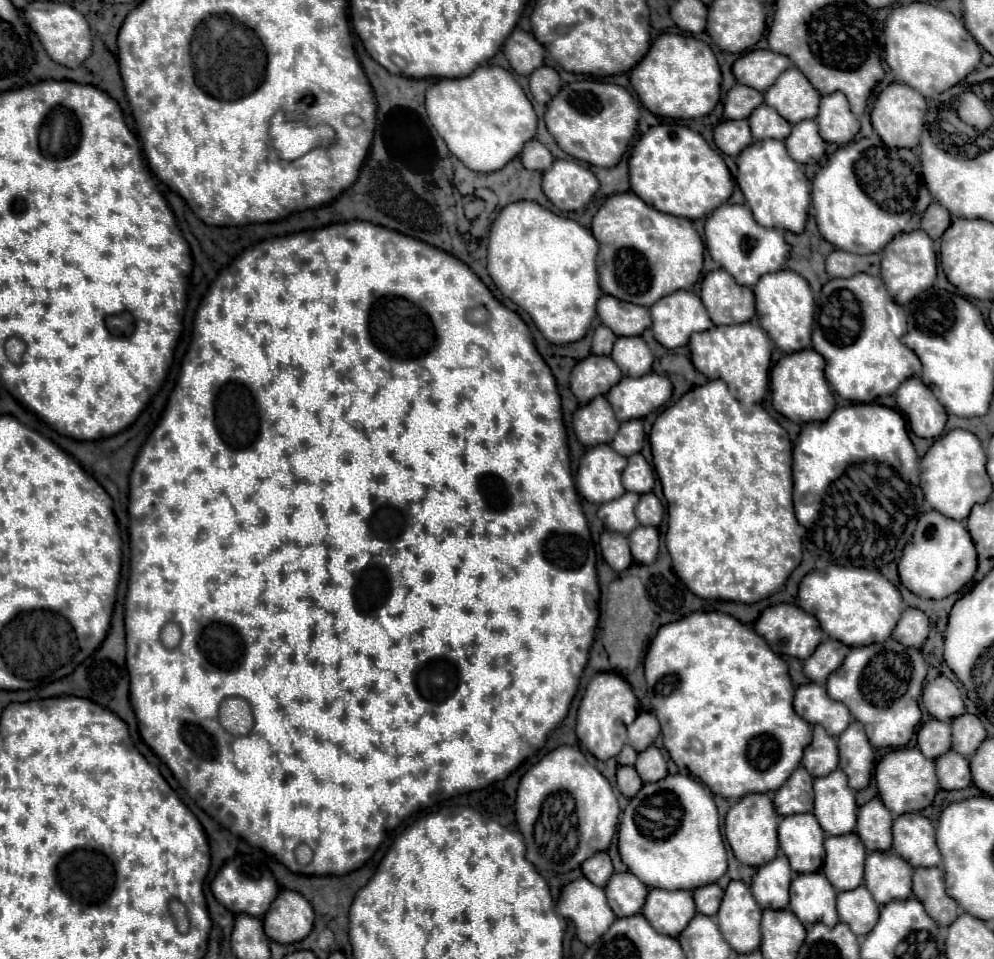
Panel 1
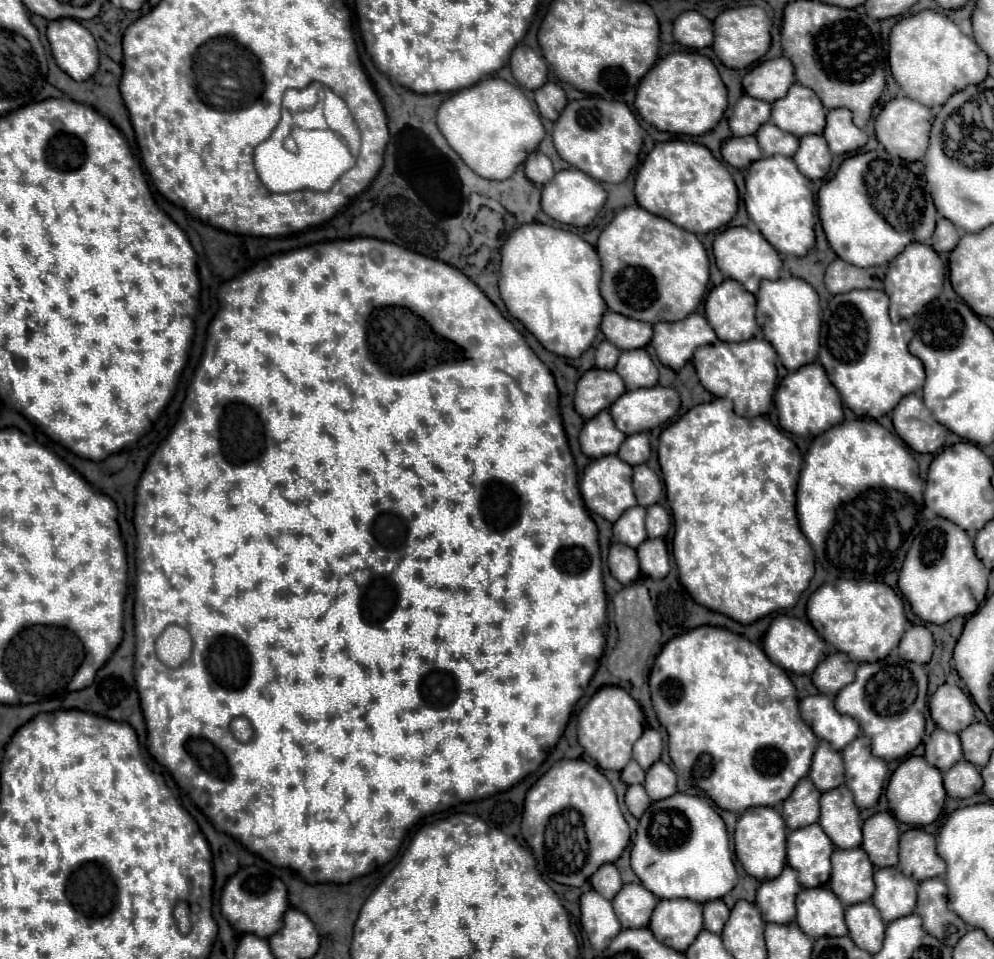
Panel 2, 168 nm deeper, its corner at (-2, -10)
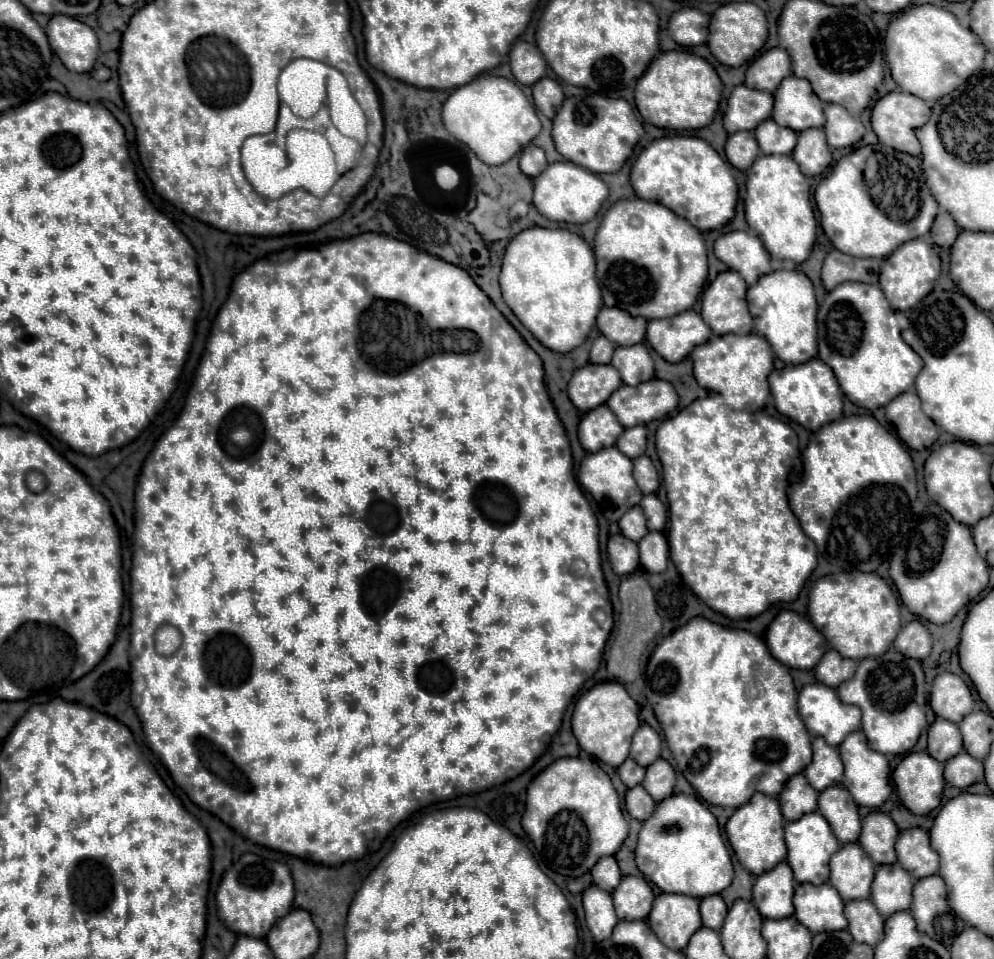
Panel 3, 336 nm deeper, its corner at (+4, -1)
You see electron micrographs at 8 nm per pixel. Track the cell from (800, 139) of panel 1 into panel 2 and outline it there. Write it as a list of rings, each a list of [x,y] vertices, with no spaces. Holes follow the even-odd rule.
[[[802,136],[800,148],[792,160],[808,180],[822,180],[828,174],[832,154],[822,136]]]

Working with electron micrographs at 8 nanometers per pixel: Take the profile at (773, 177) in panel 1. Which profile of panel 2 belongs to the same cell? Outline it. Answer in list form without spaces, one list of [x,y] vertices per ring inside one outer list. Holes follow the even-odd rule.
[[[770,156],[756,160],[746,172],[744,204],[750,220],[776,252],[802,258],[814,248],[814,194],[808,186],[806,176],[798,172],[792,158]]]

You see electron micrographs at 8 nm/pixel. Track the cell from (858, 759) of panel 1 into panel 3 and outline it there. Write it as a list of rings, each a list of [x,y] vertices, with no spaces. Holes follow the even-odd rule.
[[[852,731],[852,735],[846,735],[844,743],[838,747],[840,749],[840,757],[844,763],[844,779],[842,785],[848,787],[850,795],[856,799],[858,805],[864,807],[880,807],[892,787],[890,787],[890,765],[888,759],[884,755],[880,755],[878,751],[872,751],[866,743],[866,735],[862,731]]]

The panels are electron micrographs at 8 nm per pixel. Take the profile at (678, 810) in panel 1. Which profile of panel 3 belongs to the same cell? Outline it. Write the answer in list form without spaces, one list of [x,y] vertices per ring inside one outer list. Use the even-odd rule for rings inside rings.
[[[674,793],[656,805],[652,817],[648,817],[642,823],[634,855],[636,855],[636,865],[644,873],[644,877],[648,877],[664,893],[682,893],[694,899],[702,899],[726,889],[734,875],[732,859],[720,837],[720,827],[716,823],[716,817],[696,797],[686,793]]]

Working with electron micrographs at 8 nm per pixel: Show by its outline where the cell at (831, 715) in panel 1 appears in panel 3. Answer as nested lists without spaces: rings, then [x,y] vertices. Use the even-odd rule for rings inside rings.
[[[822,683],[806,685],[800,691],[798,711],[808,731],[832,745],[840,745],[848,733],[860,729],[860,709],[844,705],[832,687]]]

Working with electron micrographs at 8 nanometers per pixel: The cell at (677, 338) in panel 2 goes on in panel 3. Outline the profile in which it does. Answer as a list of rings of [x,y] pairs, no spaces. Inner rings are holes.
[[[688,309],[684,315],[674,315],[672,319],[648,321],[646,341],[660,357],[670,363],[678,363],[688,357],[692,347],[706,343],[710,335],[712,331],[702,321],[702,317],[696,311]]]

